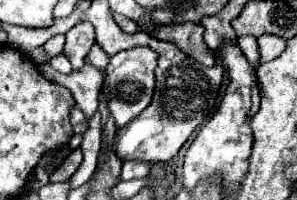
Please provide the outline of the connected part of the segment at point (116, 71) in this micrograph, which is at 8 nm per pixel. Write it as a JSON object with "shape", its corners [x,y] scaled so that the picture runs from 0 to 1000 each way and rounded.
{"shape":[[[441,235],[428,255],[401,255],[380,275],[380,315],[354,345],[354,425],[347,475],[367,485],[360,535],[387,585],[394,635],[421,635],[455,575],[468,575],[488,535],[502,535],[515,445],[522,445],[522,335],[529,335],[529,255],[508,235]]]}

